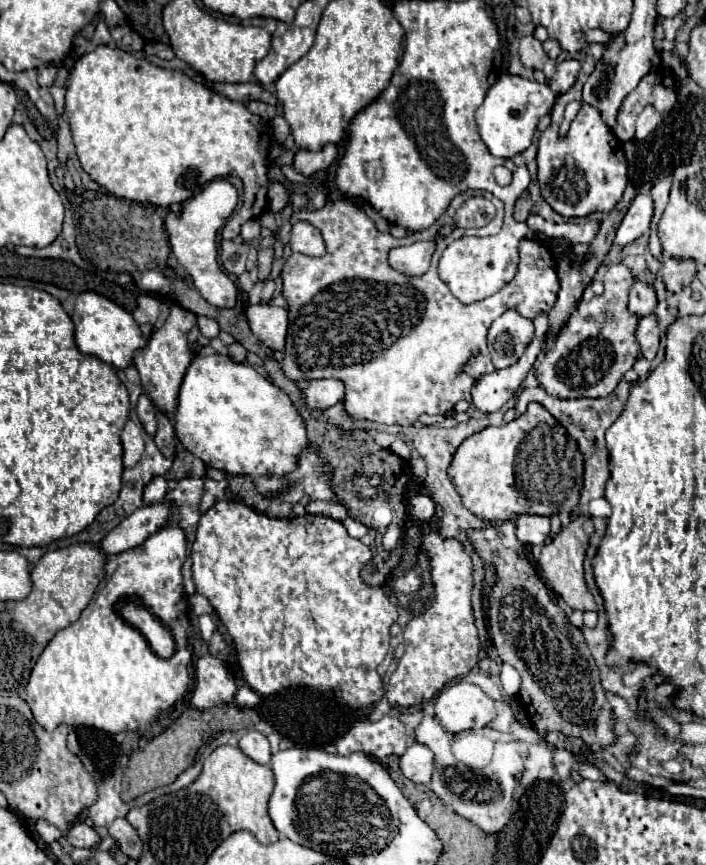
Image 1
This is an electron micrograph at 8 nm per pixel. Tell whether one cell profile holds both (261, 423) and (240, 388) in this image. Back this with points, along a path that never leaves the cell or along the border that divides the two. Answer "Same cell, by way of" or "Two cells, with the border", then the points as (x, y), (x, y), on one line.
Same cell, by way of (249, 406)

